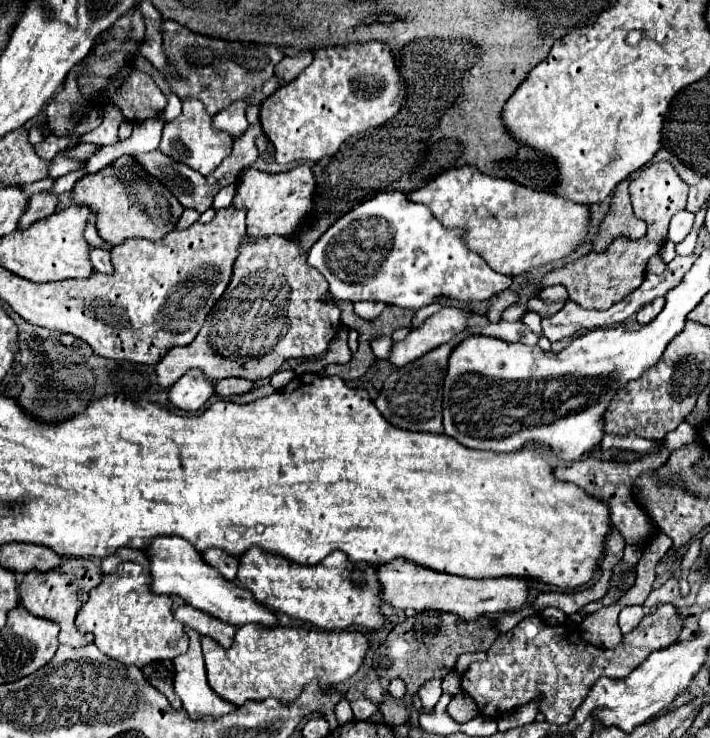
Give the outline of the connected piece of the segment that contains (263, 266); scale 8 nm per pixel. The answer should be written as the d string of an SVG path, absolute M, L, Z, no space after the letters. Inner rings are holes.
M245 235L241 241L241 249L237 255L237 261L233 263L233 277L215 303L215 307L209 311L205 325L197 333L195 341L185 347L171 349L157 365L157 383L161 389L171 387L183 373L189 369L201 369L207 379L219 381L227 377L243 377L249 381L261 381L277 373L277 369L283 365L283 361L293 357L315 357L321 355L335 333L339 331L339 307L335 303L323 303L321 297L327 293L327 281L325 277L307 265L307 253L299 251L299 247L293 241L287 241L285 237L265 237L255 239L253 235Z

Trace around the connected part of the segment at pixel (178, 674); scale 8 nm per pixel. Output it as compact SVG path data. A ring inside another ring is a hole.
M185 627L191 645L185 655L175 657L175 693L183 701L183 709L189 713L189 717L221 717L227 713L233 713L235 705L223 701L209 689L207 677L205 677L205 665L203 665L203 651L201 651L201 635L197 635L193 629Z

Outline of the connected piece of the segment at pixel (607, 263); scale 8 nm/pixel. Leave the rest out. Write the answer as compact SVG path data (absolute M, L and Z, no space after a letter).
M667 161L653 163L645 167L643 171L637 173L637 177L629 185L631 193L631 203L635 217L647 223L647 233L641 239L631 239L631 237L617 237L605 251L589 251L587 255L569 261L567 265L553 269L541 277L537 283L539 289L553 287L553 285L563 285L569 293L569 299L579 303L583 309L609 309L611 305L623 301L629 293L641 287L645 281L645 271L647 263L653 255L657 255L667 241L667 229L669 221L675 213L685 209L687 203L687 185L679 179L675 169Z

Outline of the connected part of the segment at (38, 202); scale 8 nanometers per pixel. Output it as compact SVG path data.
M39 191L35 195L31 195L29 199L29 209L27 213L21 217L19 221L19 229L25 229L29 227L33 221L39 221L43 217L49 217L57 207L57 195L49 193L49 191Z

